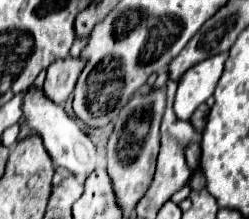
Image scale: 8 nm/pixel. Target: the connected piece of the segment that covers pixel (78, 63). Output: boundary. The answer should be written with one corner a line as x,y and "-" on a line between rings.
59,58
55,60
49,68
47,68
47,76
45,76
45,96
51,98
57,104
63,104
69,94
75,88
75,82
81,74
81,68
85,68
85,60
83,58

